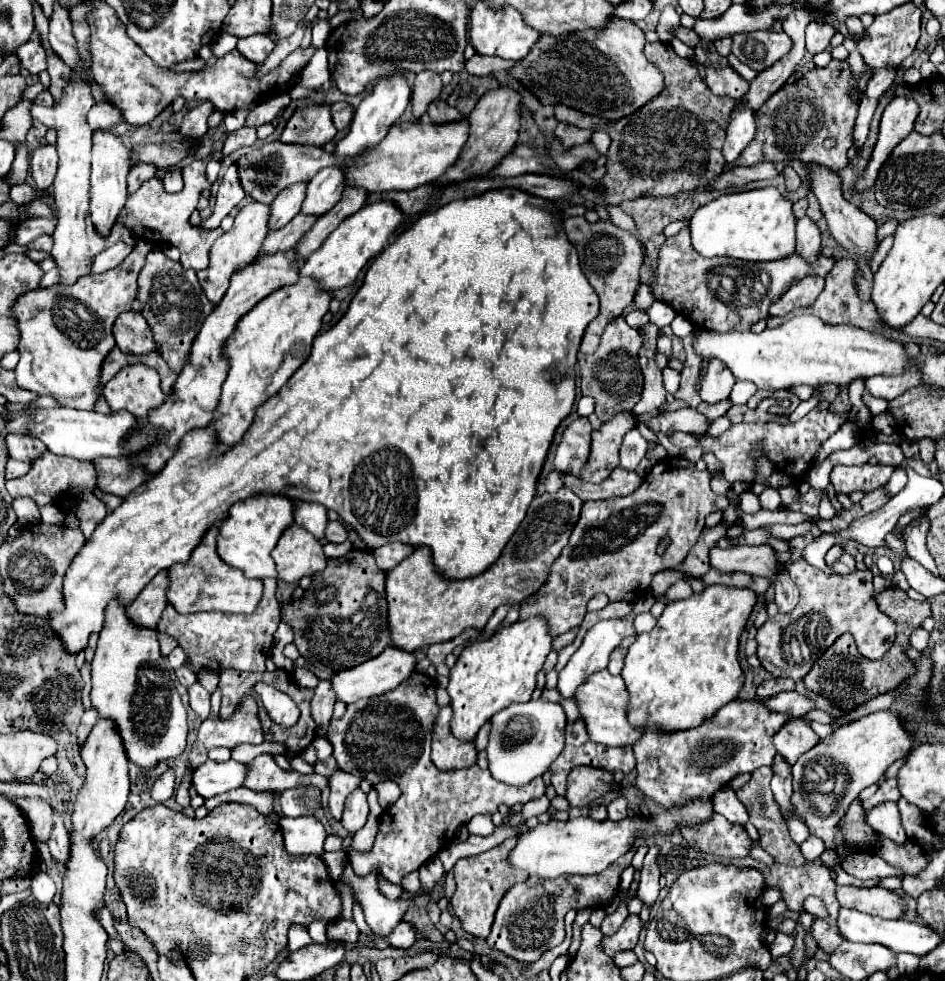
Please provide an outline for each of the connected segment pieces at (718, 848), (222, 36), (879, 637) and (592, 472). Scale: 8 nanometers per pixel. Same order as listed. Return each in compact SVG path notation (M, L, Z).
M715 813L711 821L699 825L699 827L685 827L681 829L681 835L689 843L689 847L711 853L719 857L747 857L753 841L749 839L743 825L729 823L723 815Z
M219 33L219 37L211 43L211 51L213 51L213 57L223 57L227 55L229 51L233 51L237 45L237 39L233 39L229 33Z
M793 561L787 565L787 571L797 583L801 599L791 613L777 613L757 629L757 657L765 671L769 671L773 677L791 677L793 681L799 681L809 673L809 669L825 653L825 649L831 647L833 641L843 633L853 635L859 653L867 659L881 659L889 651L895 639L895 623L885 613L881 613L873 601L873 575L869 569L853 571L849 575L825 575L821 569L811 567L805 561Z
M625 411L601 425L601 429L591 435L591 451L579 479L587 483L601 483L619 465L619 447L623 435L635 427L633 413Z

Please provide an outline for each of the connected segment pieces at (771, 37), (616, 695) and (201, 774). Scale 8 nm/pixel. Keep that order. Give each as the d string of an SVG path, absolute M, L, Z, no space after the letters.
M753 31L733 37L731 53L755 71L771 67L775 61L785 57L791 49L791 39L785 33Z
M601 669L597 673L591 673L583 685L577 687L575 701L579 707L579 719L585 723L585 729L595 743L603 743L609 747L623 747L633 745L641 735L643 729L633 729L625 717L629 693L625 691L623 679L617 675L611 675L607 669Z
M229 759L227 763L205 761L197 769L193 769L191 785L195 787L197 795L207 799L241 787L245 775L247 775L247 765L237 763L233 759Z

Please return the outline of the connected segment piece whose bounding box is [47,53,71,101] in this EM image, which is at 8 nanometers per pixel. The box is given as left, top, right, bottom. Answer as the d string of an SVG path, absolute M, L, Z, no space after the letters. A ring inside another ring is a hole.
M53 53L53 55L47 55L47 73L51 75L51 95L53 99L57 101L57 97L61 97L63 89L65 89L65 81L69 81L69 73L71 69Z

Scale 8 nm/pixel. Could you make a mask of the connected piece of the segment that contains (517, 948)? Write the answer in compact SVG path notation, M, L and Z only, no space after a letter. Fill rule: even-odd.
M635 849L625 853L625 857L619 857L617 863L613 863L605 873L599 875L557 877L553 881L541 881L541 877L535 879L529 877L527 881L513 885L499 903L491 935L487 937L487 945L491 949L503 951L509 957L515 957L517 961L525 963L537 961L541 953L553 949L565 939L563 921L569 909L589 909L589 907L599 909L615 897L615 893L619 891L619 875L623 873L623 869L631 865L633 855Z

